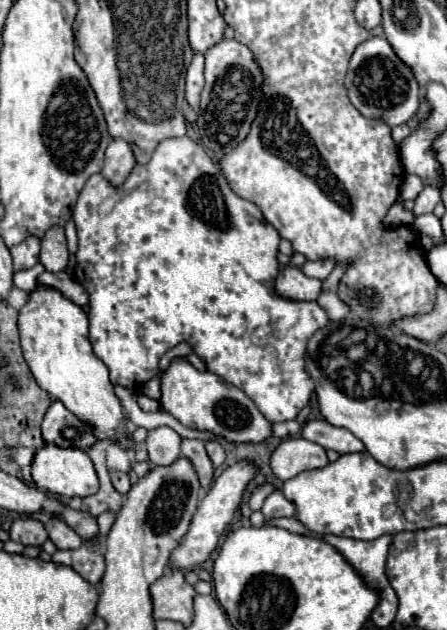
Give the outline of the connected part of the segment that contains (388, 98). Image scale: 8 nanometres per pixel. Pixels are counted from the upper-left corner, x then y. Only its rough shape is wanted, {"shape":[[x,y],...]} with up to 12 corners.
{"shape":[[385,37],[355,49],[345,87],[389,127],[419,107],[419,85]]}

